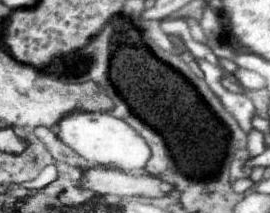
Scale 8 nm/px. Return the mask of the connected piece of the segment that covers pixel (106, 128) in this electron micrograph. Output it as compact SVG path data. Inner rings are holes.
M85 111L71 113L59 121L57 135L65 145L73 147L83 159L89 161L89 165L95 167L101 165L121 169L123 173L139 173L151 159L151 149L147 141L133 127L113 117L111 113L85 113Z

